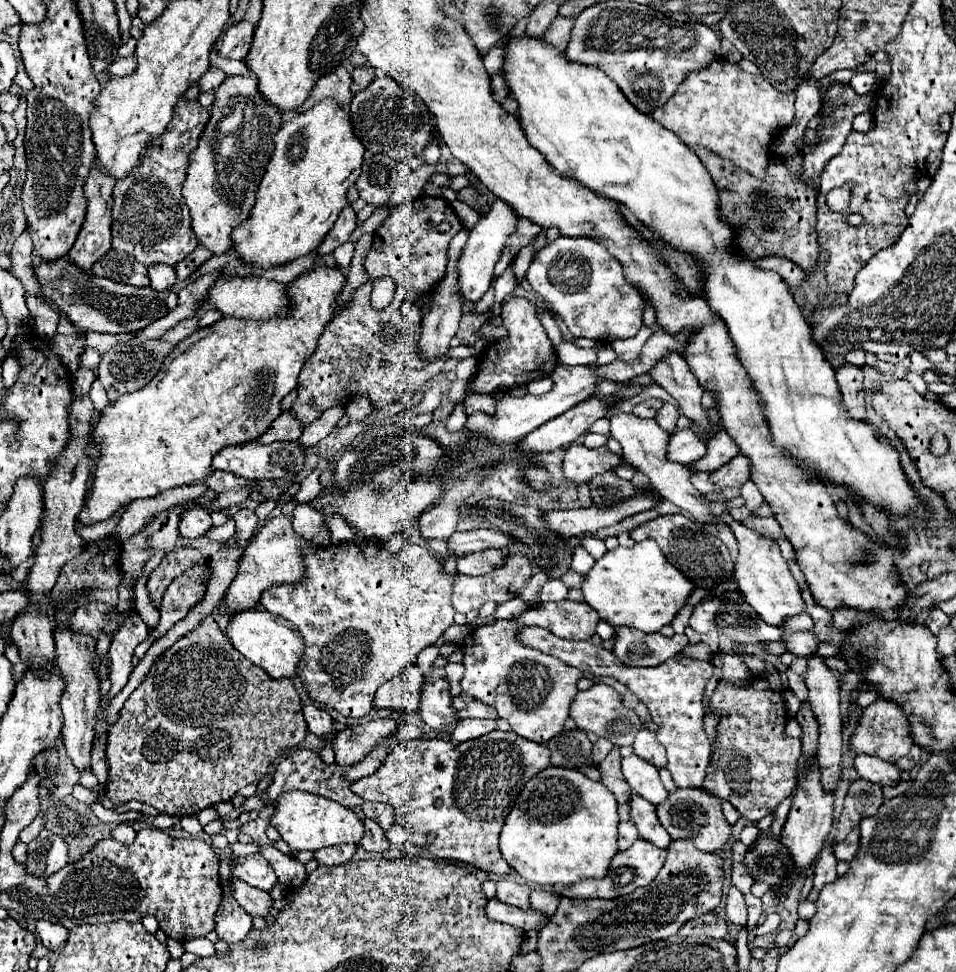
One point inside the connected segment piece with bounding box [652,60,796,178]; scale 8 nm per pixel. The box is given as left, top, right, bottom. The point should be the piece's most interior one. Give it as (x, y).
(735, 114)

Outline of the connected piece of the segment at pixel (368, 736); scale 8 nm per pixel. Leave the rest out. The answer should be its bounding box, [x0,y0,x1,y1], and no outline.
[332,720,396,766]

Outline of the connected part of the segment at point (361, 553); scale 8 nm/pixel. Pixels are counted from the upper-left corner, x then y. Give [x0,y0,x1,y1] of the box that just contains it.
[260,542,456,718]

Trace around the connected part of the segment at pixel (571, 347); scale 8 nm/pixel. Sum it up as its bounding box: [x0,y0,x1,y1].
[556,342,596,366]

